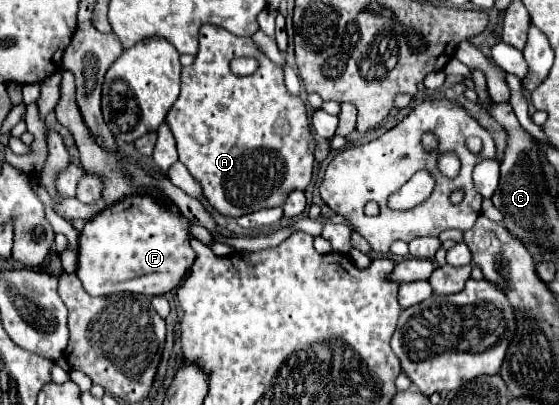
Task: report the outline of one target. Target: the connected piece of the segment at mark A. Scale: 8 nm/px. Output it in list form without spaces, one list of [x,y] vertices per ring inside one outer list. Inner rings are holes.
[[[203,25],[199,33],[199,53],[195,63],[181,71],[181,93],[167,113],[165,123],[177,141],[179,161],[203,185],[207,201],[225,217],[241,217],[257,209],[281,207],[291,191],[305,191],[311,183],[315,137],[309,129],[305,103],[287,91],[283,71],[253,45],[251,37],[233,37],[233,33],[225,29]],[[235,57],[253,57],[259,69],[247,77],[233,75],[229,63]]]

